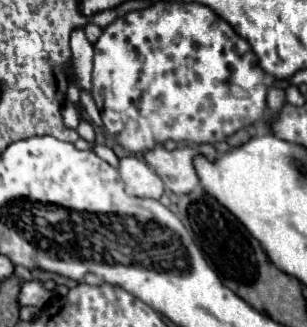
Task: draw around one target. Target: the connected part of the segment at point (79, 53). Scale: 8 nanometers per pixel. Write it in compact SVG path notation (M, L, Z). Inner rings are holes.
M82 27L72 31L70 49L72 49L74 69L76 69L76 85L88 91L92 87L90 77L92 77L92 63L94 63L94 45L88 41Z

